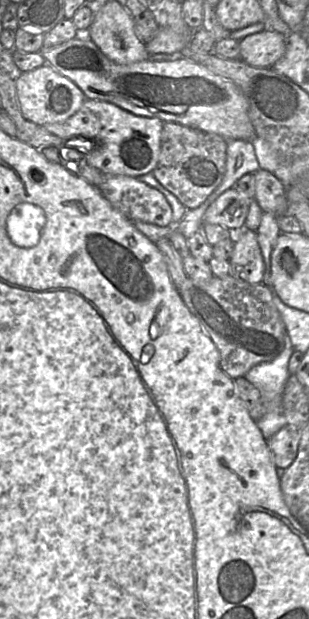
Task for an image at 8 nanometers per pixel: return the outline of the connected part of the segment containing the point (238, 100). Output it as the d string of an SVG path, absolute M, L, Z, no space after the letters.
M77 31L74 38L53 47L42 47L38 53L45 58L46 64L73 81L86 99L109 102L137 116L155 117L163 122L214 133L227 141L252 141L256 137L249 118L248 102L239 87L184 57L118 64L100 51L88 36L88 31Z

